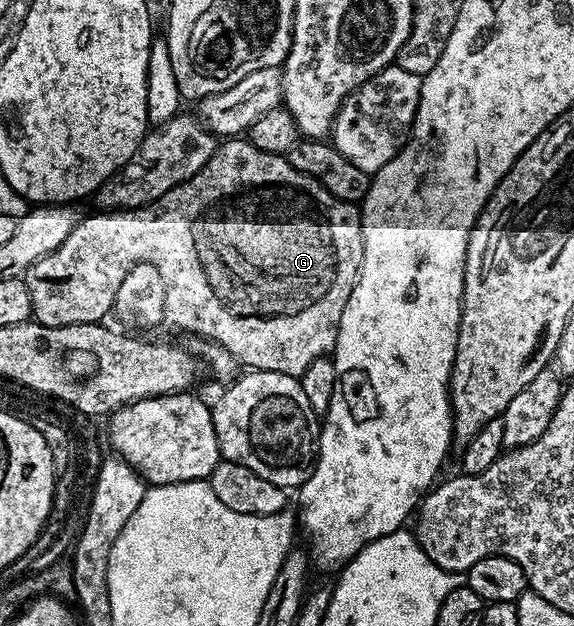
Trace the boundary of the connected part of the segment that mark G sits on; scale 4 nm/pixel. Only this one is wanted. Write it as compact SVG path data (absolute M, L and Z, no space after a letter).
M228 138L217 147L216 153L204 163L198 174L191 176L186 182L174 186L166 194L162 194L152 204L143 204L140 208L127 210L96 210L93 216L77 219L74 230L70 230L70 238L58 246L50 254L38 258L29 266L23 280L30 290L32 315L35 323L46 326L74 326L75 324L99 324L104 315L113 311L113 304L122 280L138 263L152 263L162 274L165 283L166 302L164 319L170 325L181 328L184 332L193 332L205 341L220 344L235 356L241 365L258 372L277 372L299 378L310 366L310 362L321 359L336 347L338 330L342 322L342 310L346 310L346 302L350 302L350 290L354 290L356 279L360 276L362 266L362 226L360 225L360 208L345 200L334 198L314 178L294 170L284 156L275 156L266 150L258 150L247 139Z

